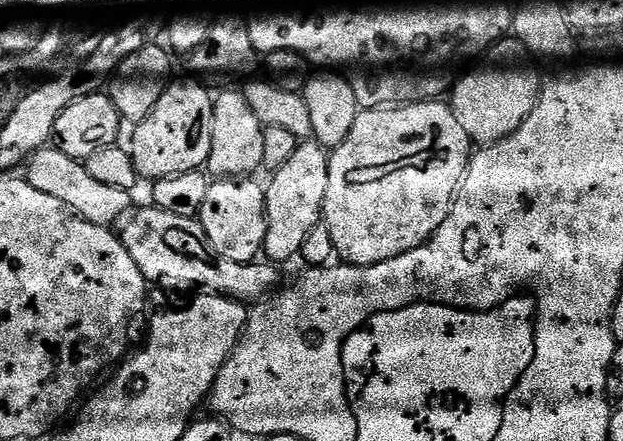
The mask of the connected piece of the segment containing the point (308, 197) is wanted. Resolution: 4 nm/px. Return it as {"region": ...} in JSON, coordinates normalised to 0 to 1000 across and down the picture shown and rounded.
{"region":[[[502,317],[486,320],[475,336],[475,347],[456,372],[456,381],[438,388],[433,422],[425,424],[427,435],[427,542],[421,556],[425,583],[435,596],[454,599],[464,585],[477,587],[488,562],[488,544],[494,544],[494,526],[517,503],[517,474],[520,472],[520,435],[526,435],[526,381],[530,361],[525,342]]]}

